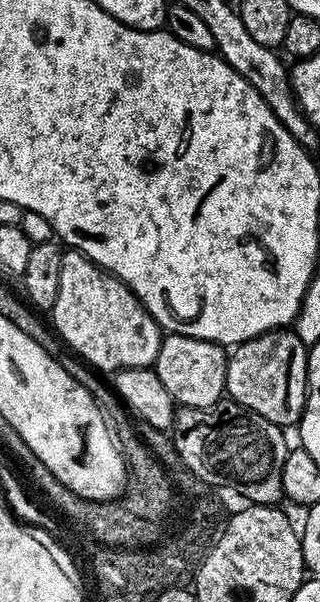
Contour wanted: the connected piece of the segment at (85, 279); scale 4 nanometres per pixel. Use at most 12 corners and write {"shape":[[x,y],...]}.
{"shape":[[65,250],[52,329],[98,371],[152,367],[163,331]]}

